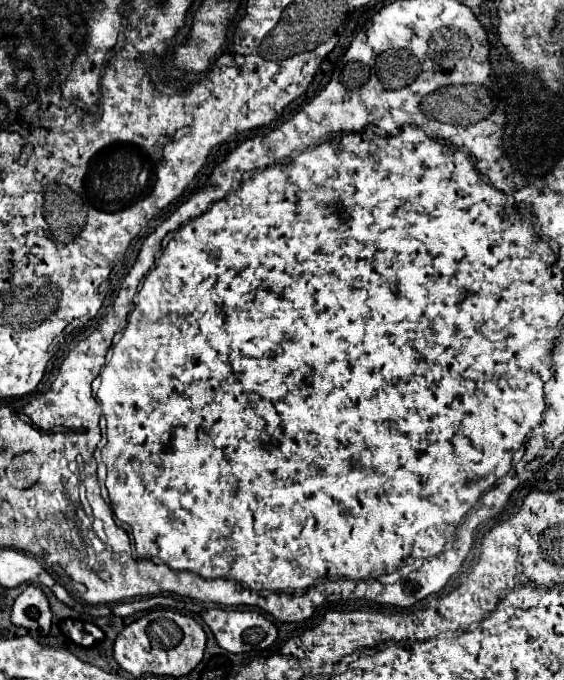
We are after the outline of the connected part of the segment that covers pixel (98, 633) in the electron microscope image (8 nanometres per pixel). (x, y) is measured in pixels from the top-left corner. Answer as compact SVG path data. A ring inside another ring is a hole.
M76 619L64 621L62 631L66 637L70 637L76 645L82 645L82 647L92 647L94 643L104 639L104 631L98 625L76 621Z

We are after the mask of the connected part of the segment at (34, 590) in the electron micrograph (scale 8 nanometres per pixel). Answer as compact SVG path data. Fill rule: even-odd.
M30 585L24 589L12 605L12 623L28 631L38 631L48 635L52 623L52 611L42 589Z

